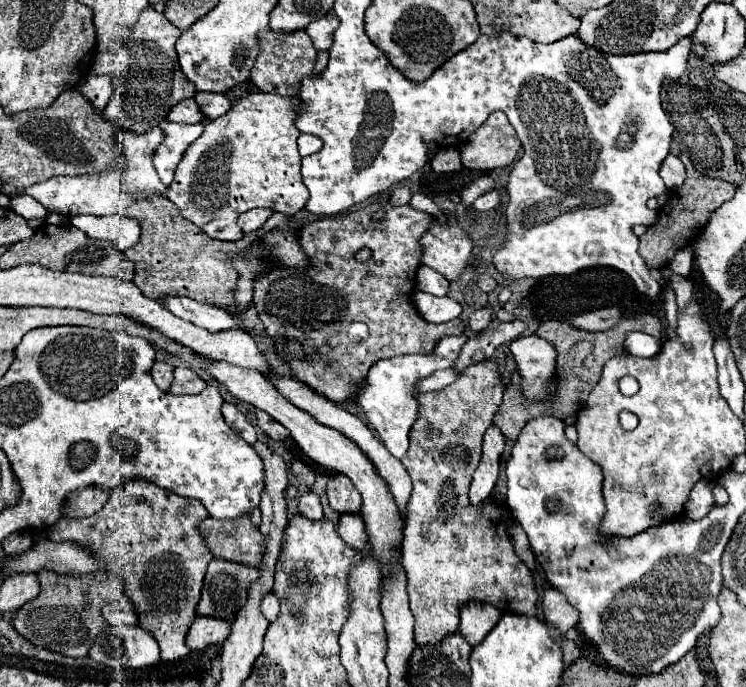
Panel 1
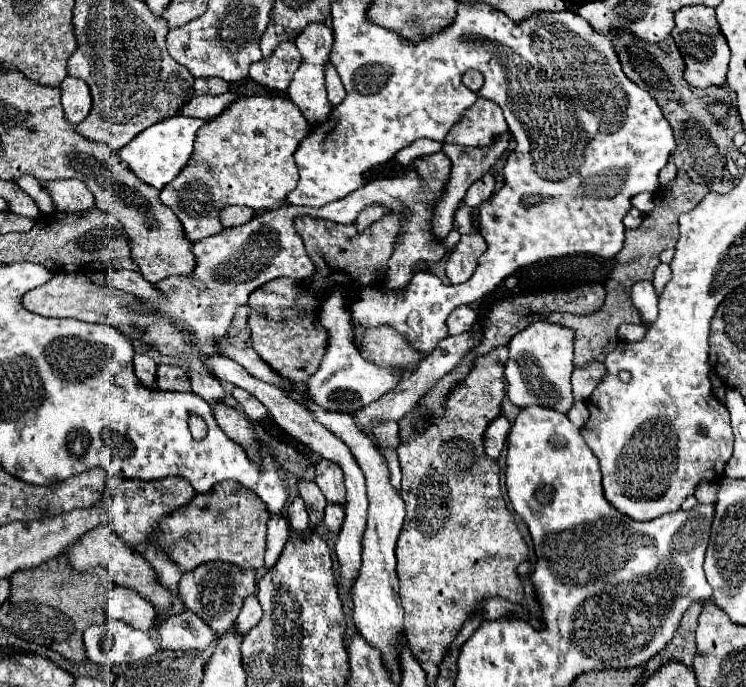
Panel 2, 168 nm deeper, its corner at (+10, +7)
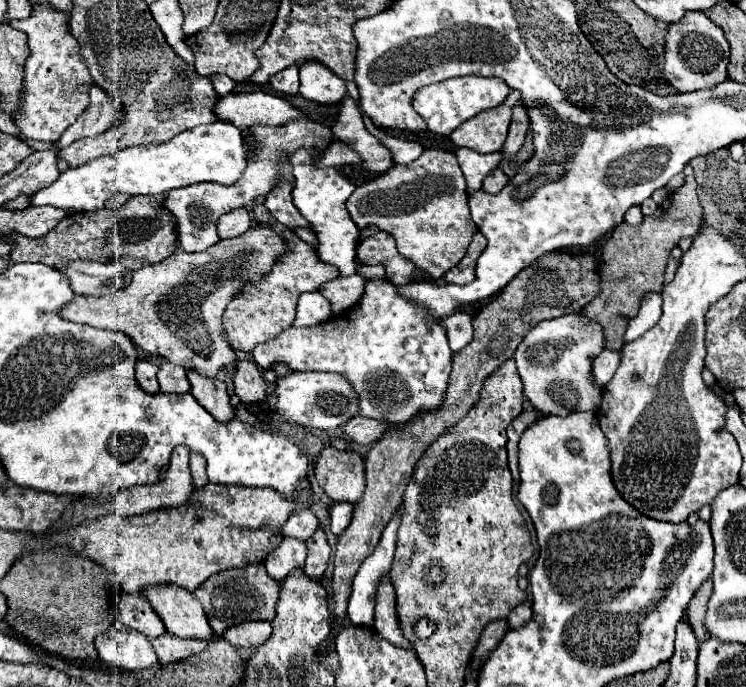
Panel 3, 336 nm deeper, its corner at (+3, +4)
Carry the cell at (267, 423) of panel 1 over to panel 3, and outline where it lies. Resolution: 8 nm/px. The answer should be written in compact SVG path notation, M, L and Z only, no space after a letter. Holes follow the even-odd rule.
M239 360L237 370L233 374L233 386L241 402L259 402L265 398L267 382L263 380L263 374L259 372L255 362Z

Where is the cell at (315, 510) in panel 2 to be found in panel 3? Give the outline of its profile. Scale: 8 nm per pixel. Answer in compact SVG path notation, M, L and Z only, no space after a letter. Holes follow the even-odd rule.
M319 530L313 536L313 540L307 542L307 550L309 550L309 554L307 554L307 564L305 564L305 574L311 576L311 578L313 576L315 578L323 576L325 570L327 570L329 558L333 554L333 550L329 548L329 544L325 540L325 532L323 530Z

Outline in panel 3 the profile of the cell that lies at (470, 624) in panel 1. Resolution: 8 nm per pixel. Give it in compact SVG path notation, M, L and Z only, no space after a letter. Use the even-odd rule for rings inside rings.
M523 602L523 604L519 604L519 606L515 606L515 608L511 610L507 622L509 622L511 628L519 628L519 626L525 626L525 624L531 620L531 616L533 616L531 604L529 604L529 602Z

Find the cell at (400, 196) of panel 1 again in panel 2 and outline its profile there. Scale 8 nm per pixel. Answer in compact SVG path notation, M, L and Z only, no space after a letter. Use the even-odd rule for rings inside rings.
M372 203L372 205L368 205L360 215L358 215L358 221L356 221L356 225L358 225L358 229L362 231L362 229L366 229L368 225L372 225L374 221L378 221L382 215L386 215L388 213L388 209L384 209L384 205L382 203Z

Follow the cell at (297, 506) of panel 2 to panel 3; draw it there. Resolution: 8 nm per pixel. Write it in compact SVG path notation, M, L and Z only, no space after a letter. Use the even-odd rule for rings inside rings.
M303 510L289 516L289 520L281 528L281 534L285 538L297 538L301 542L307 542L317 530L319 530L317 516L311 510Z

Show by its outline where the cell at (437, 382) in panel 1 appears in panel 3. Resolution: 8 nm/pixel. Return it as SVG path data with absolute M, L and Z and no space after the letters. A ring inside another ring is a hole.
M289 372L277 378L275 384L277 416L289 424L309 430L335 430L359 412L359 398L355 390L333 372Z

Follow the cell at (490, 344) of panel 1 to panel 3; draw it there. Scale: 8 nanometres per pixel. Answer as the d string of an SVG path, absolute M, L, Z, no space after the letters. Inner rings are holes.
M353 416L347 424L341 426L343 436L355 444L373 444L387 430L385 424L375 424L375 420L367 420L363 416Z

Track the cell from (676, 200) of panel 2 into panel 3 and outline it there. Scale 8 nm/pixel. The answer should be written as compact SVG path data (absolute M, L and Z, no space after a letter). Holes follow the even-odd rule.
M687 176L685 186L669 194L665 202L657 208L657 212L653 216L647 216L641 226L631 226L623 222L613 230L613 234L605 242L599 266L601 290L597 298L591 304L587 304L587 308L583 308L583 314L603 326L607 348L623 346L623 332L627 328L627 322L635 318L635 314L639 312L643 296L649 292L663 290L663 274L667 268L671 248L683 236L695 236L701 230L703 208L699 204L695 188L695 178Z

